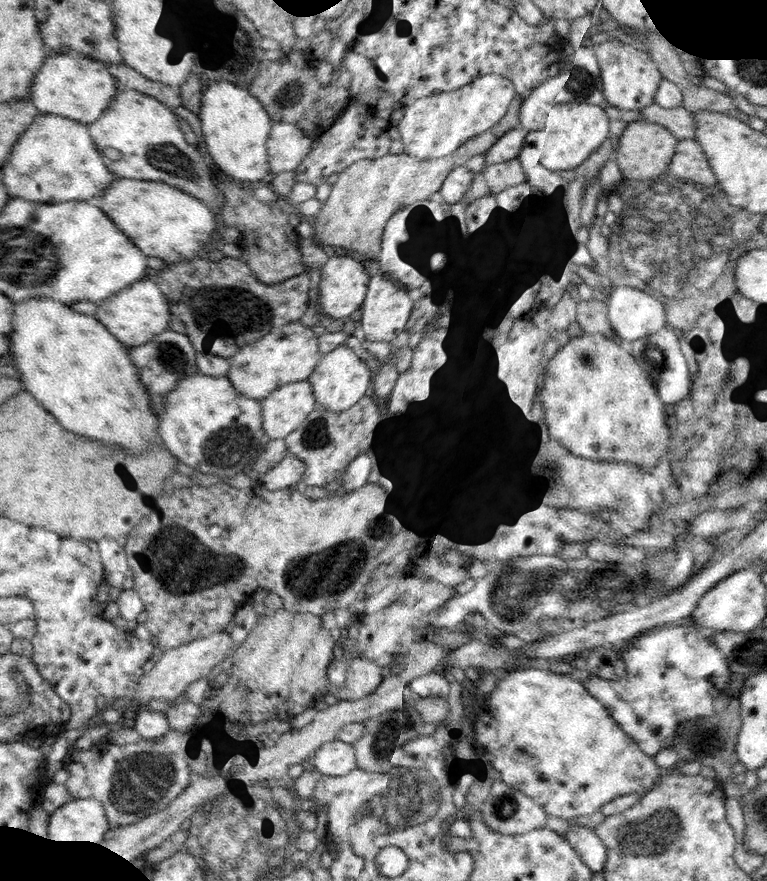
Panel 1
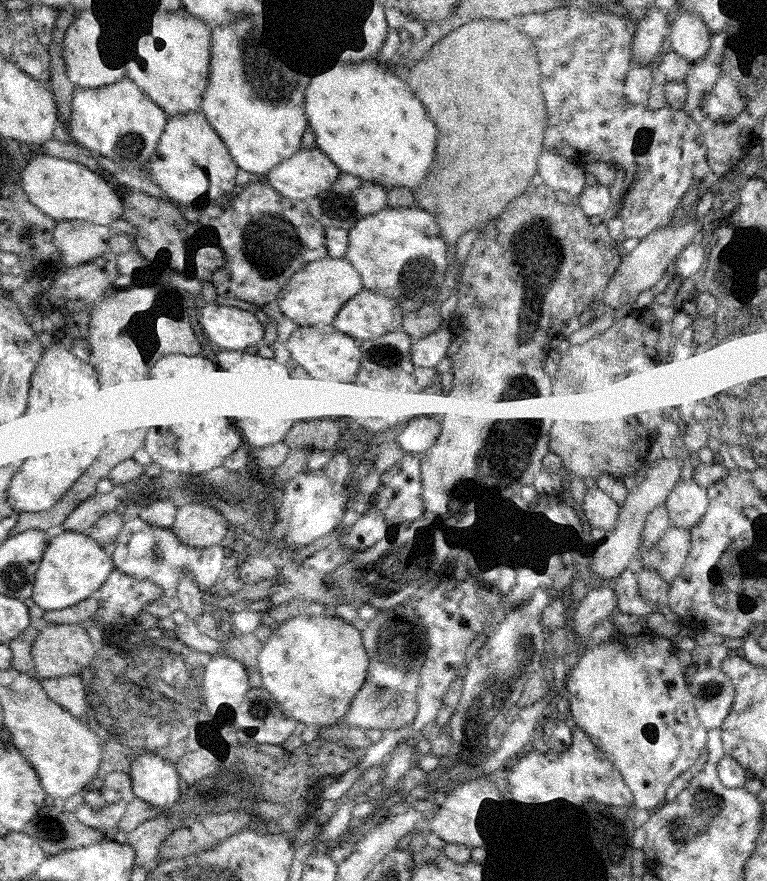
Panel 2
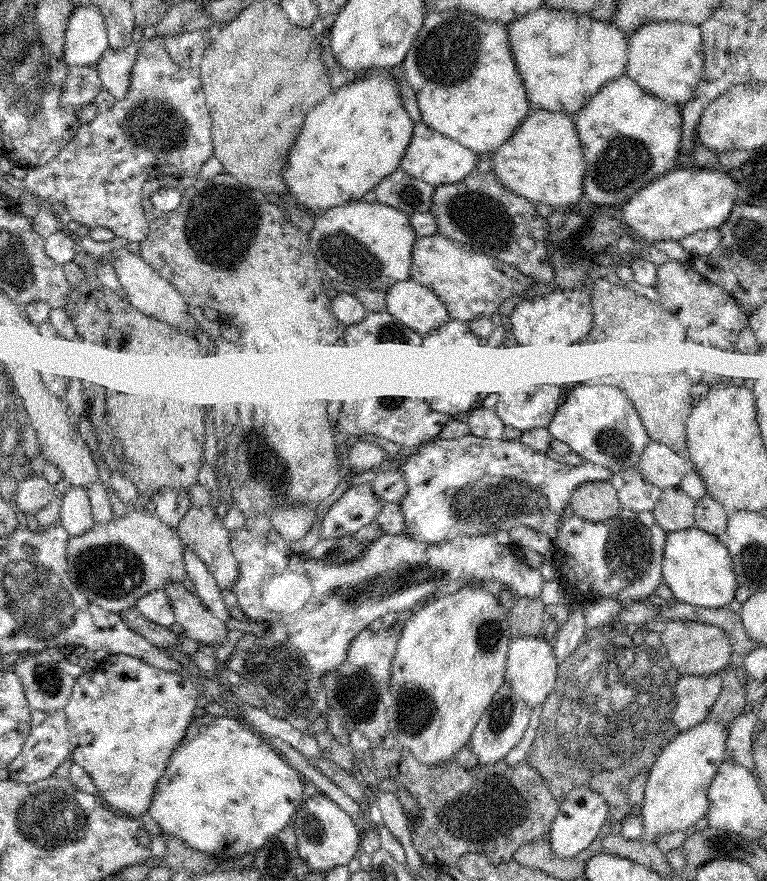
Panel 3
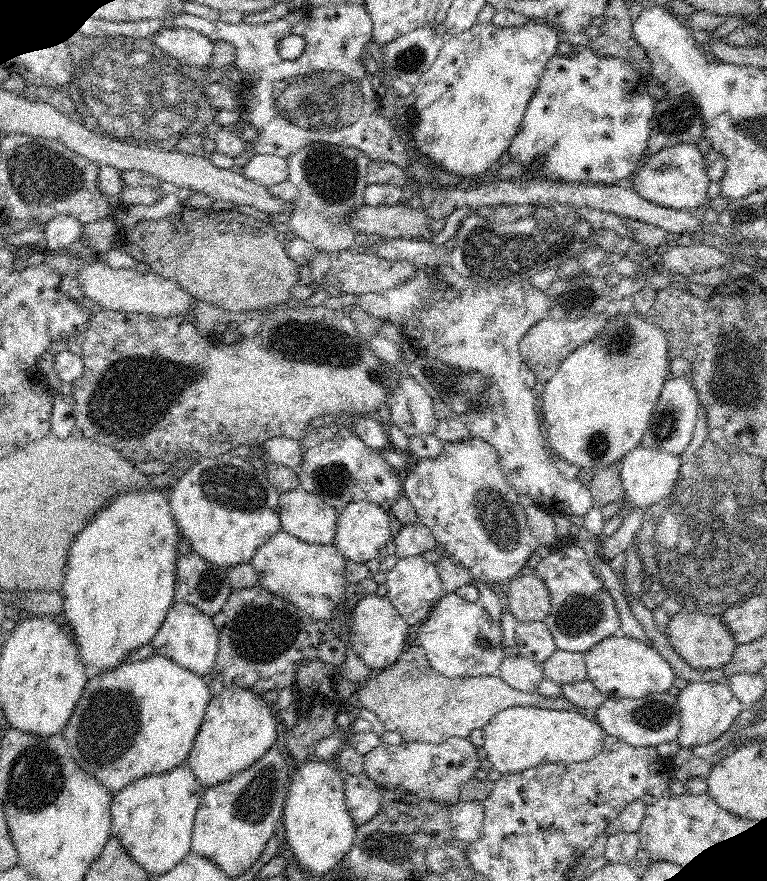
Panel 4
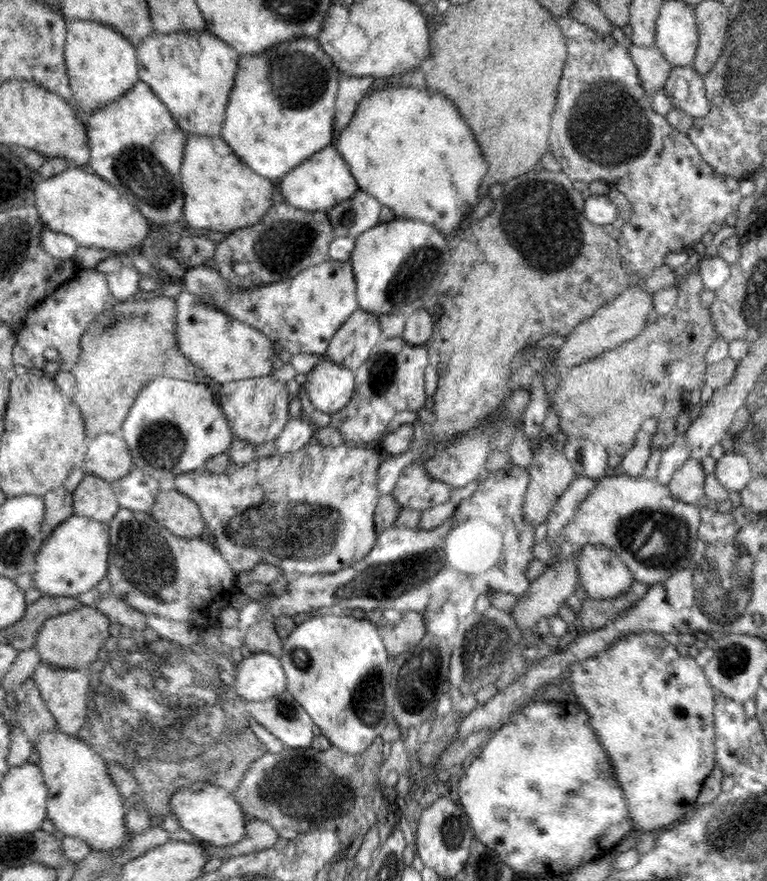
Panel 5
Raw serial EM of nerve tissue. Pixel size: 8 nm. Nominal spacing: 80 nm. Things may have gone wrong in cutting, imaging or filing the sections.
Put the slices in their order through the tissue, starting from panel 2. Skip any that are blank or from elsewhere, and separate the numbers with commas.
2, 1, 4, 3, 5

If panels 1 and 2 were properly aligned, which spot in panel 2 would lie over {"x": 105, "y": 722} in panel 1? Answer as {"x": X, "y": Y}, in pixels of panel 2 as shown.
{"x": 711, "y": 210}

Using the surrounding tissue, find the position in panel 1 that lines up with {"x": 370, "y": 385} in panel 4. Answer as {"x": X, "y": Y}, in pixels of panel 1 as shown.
{"x": 364, "y": 519}

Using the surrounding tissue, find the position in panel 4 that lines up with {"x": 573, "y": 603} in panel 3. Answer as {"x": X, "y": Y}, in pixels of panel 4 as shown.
{"x": 610, "y": 537}

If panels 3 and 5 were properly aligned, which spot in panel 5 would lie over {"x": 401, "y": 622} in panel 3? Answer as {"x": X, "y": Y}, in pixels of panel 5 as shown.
{"x": 371, "y": 622}

